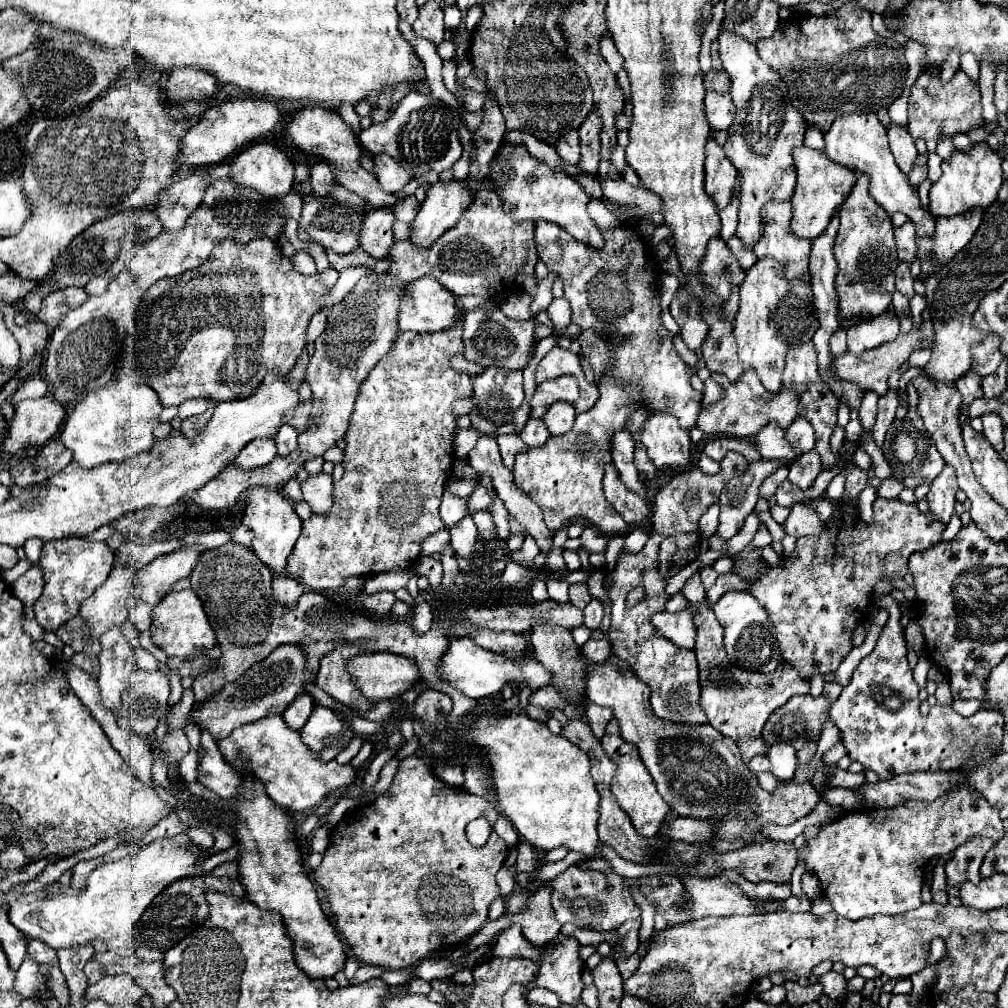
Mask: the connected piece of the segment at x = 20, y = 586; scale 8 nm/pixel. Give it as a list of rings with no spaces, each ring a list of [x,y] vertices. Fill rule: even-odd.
[[[38,566],[30,568],[26,574],[22,574],[14,584],[12,584],[12,594],[22,600],[24,606],[32,606],[34,600],[42,594],[44,588],[44,580],[42,580],[42,572]]]

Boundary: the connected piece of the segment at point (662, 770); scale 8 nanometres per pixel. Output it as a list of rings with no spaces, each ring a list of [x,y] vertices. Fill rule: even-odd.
[[[582,654],[580,660],[586,664],[584,682],[586,696],[590,700],[586,706],[586,722],[592,728],[592,734],[600,740],[604,736],[606,724],[612,720],[612,716],[616,716],[622,724],[620,734],[624,736],[624,740],[632,742],[638,748],[640,758],[646,764],[650,776],[654,778],[660,796],[680,816],[718,816],[720,828],[716,826],[716,838],[760,840],[758,830],[762,824],[776,822],[788,826],[798,818],[808,816],[820,802],[820,794],[810,782],[786,782],[780,784],[772,794],[764,792],[758,786],[756,776],[744,766],[736,744],[732,744],[730,738],[722,736],[710,724],[678,724],[652,714],[648,702],[650,688],[640,682],[636,674],[628,670],[628,664],[624,664],[616,656],[610,656],[608,660],[618,664],[622,670],[610,662],[592,664]]]

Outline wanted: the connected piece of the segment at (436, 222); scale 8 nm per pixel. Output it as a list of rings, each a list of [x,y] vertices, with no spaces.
[[[452,180],[452,182],[438,182],[432,184],[426,190],[426,200],[420,206],[420,212],[416,216],[416,220],[410,224],[410,240],[418,246],[432,246],[446,230],[450,230],[452,226],[456,226],[456,222],[460,220],[462,212],[472,204],[472,192],[470,192],[470,182],[468,180]]]

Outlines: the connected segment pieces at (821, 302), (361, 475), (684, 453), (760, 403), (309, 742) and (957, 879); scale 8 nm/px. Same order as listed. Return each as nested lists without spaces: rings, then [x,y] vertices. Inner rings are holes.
[[[834,214],[828,228],[824,230],[824,234],[820,234],[818,238],[812,240],[812,252],[810,252],[810,274],[812,274],[812,292],[814,292],[814,304],[818,310],[818,322],[820,328],[816,330],[812,344],[814,350],[818,354],[818,372],[820,376],[824,376],[824,372],[828,372],[828,368],[832,368],[832,356],[828,352],[828,340],[830,336],[840,328],[840,320],[838,320],[838,298],[836,298],[836,290],[834,290],[834,276],[836,276],[836,260],[832,254],[832,242],[838,230],[838,216]]]
[[[462,316],[460,320],[444,330],[444,332],[434,332],[434,334],[416,334],[416,332],[400,332],[400,336],[394,340],[392,350],[370,370],[368,378],[360,386],[360,394],[354,406],[354,412],[350,416],[348,432],[344,436],[346,440],[346,450],[344,450],[344,476],[334,484],[334,506],[328,516],[312,516],[310,520],[302,522],[302,534],[296,542],[296,548],[292,550],[290,562],[286,566],[288,574],[296,578],[298,582],[310,586],[312,590],[336,590],[344,586],[344,582],[350,576],[368,576],[368,574],[380,574],[388,570],[398,570],[398,568],[412,568],[414,560],[422,552],[422,540],[428,538],[430,534],[446,528],[444,520],[438,516],[438,500],[442,498],[444,484],[450,476],[452,462],[454,462],[454,434],[456,434],[456,420],[458,416],[452,412],[452,402],[460,398],[470,398],[472,396],[472,380],[468,374],[458,374],[450,368],[448,358],[454,352],[462,352]]]
[[[654,412],[634,434],[634,442],[644,444],[658,470],[678,470],[690,460],[690,436],[680,428],[676,416]]]
[[[752,369],[745,371],[738,382],[730,382],[724,374],[714,372],[704,382],[704,400],[702,400],[702,412],[698,416],[698,428],[706,434],[716,436],[736,436],[736,438],[748,438],[754,436],[764,424],[772,420],[784,420],[778,422],[784,430],[794,422],[796,412],[800,408],[798,396],[792,390],[780,390],[778,394],[768,394],[768,390],[760,384],[756,372]]]
[[[320,704],[314,706],[300,734],[302,734],[302,742],[322,760],[332,760],[348,746],[350,738],[354,736],[338,714],[334,714],[330,708],[324,708]]]
[[[976,836],[972,840],[966,840],[952,852],[952,858],[946,862],[946,878],[950,886],[960,886],[966,880],[978,880],[980,878],[980,864],[990,848],[994,848],[996,842],[992,838]]]

